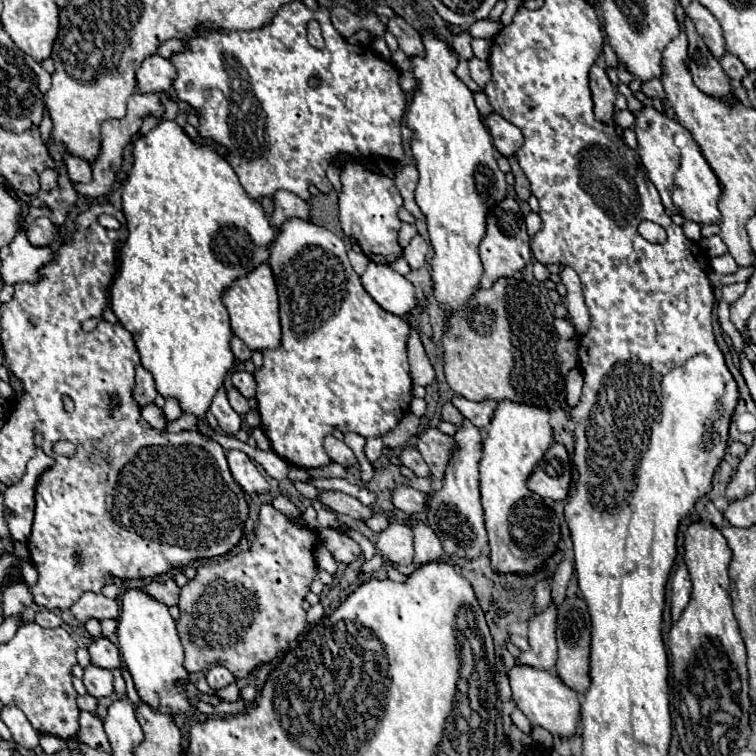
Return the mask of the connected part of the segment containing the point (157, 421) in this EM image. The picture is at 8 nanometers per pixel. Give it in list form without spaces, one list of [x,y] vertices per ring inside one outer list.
[[[155,403],[143,407],[143,409],[141,409],[141,415],[143,415],[143,419],[145,419],[151,427],[155,427],[155,429],[159,429],[159,431],[165,431],[165,427],[169,425],[169,421],[165,419],[163,409],[157,407]]]

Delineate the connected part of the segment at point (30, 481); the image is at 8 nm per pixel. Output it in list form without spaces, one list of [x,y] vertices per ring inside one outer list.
[[[36,433],[34,443],[36,446],[35,457],[27,465],[25,477],[7,487],[5,497],[5,525],[9,529],[9,535],[13,541],[27,543],[31,535],[31,523],[33,523],[33,509],[35,509],[35,481],[37,477],[53,464],[53,460],[41,450],[42,435]]]

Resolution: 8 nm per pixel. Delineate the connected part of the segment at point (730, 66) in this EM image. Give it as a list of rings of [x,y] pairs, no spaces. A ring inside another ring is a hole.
[[[725,51],[725,55],[721,57],[721,67],[725,69],[725,73],[731,77],[731,79],[737,79],[737,81],[741,81],[743,77],[747,77],[747,69],[745,69],[745,65],[735,57],[735,55],[731,55],[729,51]]]

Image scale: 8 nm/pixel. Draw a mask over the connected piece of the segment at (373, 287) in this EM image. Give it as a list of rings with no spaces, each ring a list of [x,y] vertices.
[[[369,263],[361,275],[361,283],[373,301],[393,315],[407,315],[417,305],[411,281],[395,273],[389,265]]]

